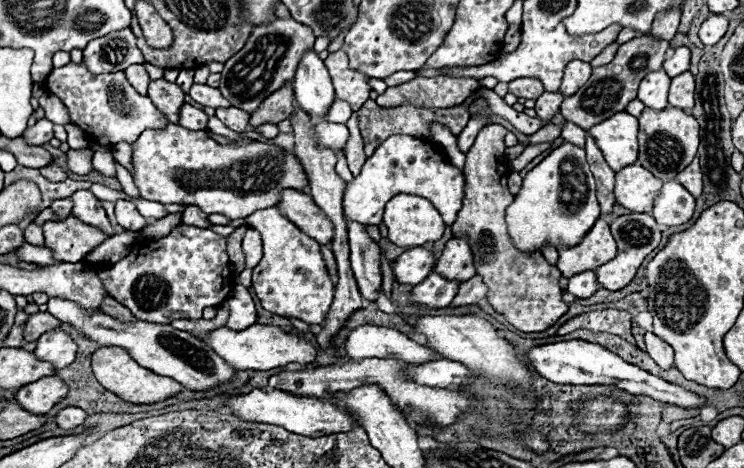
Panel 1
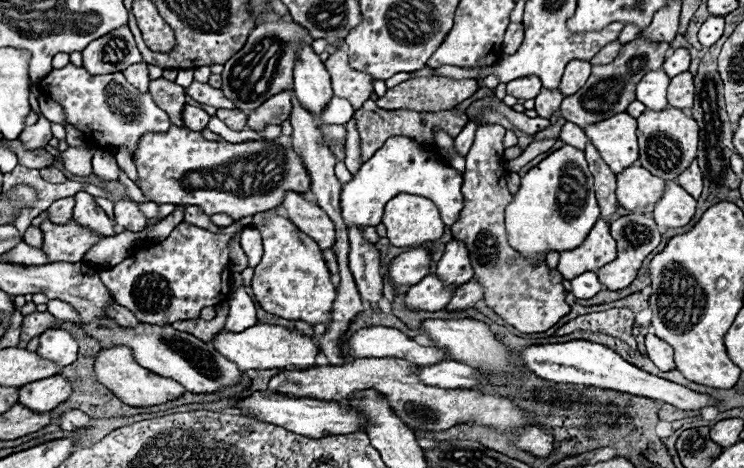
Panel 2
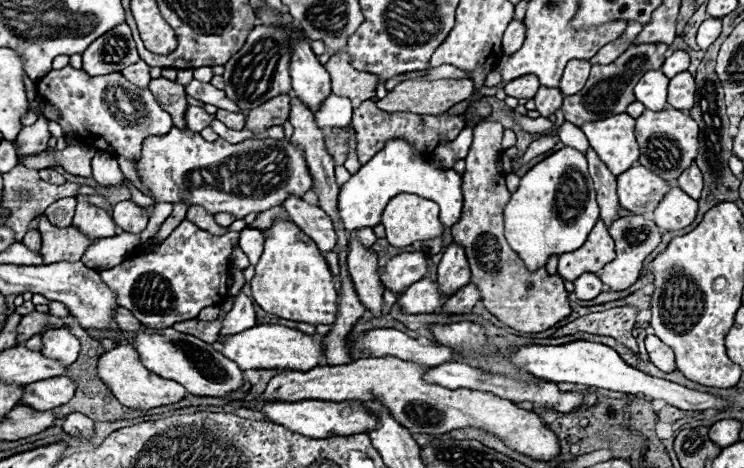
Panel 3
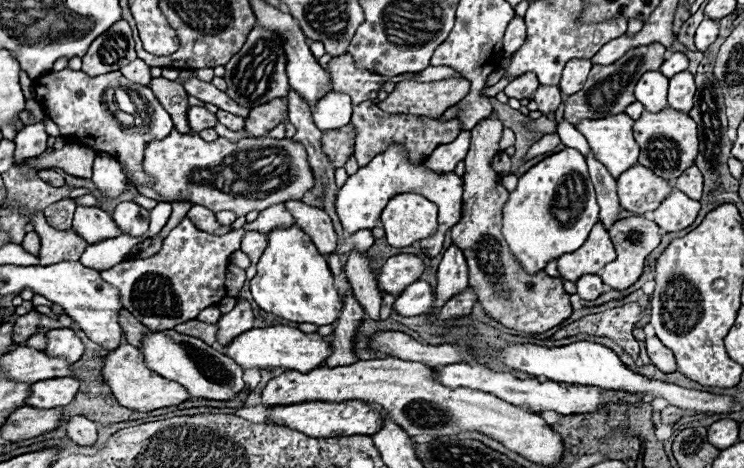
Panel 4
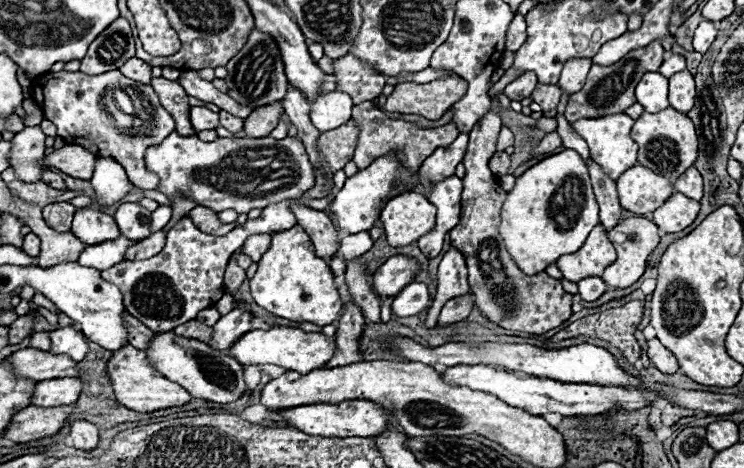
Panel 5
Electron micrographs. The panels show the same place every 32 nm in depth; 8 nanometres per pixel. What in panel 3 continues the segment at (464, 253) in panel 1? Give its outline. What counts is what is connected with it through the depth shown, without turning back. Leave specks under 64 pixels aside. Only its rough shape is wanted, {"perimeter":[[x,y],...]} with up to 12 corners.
{"perimeter":[[450,244],[438,264],[438,288],[452,296],[470,282],[462,246]]}

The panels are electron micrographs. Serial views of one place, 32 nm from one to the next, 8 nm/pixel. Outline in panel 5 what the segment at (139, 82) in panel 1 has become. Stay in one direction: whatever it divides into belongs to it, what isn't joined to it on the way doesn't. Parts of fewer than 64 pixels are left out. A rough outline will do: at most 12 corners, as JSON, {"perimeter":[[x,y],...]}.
{"perimeter":[[140,58],[130,60],[120,68],[124,76],[148,84],[150,68]]}

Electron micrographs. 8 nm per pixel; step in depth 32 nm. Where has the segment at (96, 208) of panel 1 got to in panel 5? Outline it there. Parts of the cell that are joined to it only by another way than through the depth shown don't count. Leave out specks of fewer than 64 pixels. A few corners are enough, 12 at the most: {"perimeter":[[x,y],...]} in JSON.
{"perimeter":[[92,208],[74,214],[72,234],[86,246],[120,236],[114,218]]}

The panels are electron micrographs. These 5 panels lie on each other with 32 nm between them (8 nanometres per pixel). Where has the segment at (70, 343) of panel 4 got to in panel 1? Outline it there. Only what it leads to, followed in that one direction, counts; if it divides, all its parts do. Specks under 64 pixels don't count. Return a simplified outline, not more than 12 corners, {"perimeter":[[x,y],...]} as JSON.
{"perimeter":[[62,330],[38,338],[34,354],[56,366],[76,358],[76,342]]}

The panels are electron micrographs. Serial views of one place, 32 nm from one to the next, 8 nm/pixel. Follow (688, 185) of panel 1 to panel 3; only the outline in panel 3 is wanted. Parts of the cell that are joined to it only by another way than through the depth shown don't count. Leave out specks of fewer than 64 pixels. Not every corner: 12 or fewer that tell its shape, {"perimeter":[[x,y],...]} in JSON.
{"perimeter":[[692,164],[678,178],[678,188],[700,198],[702,174]]}

